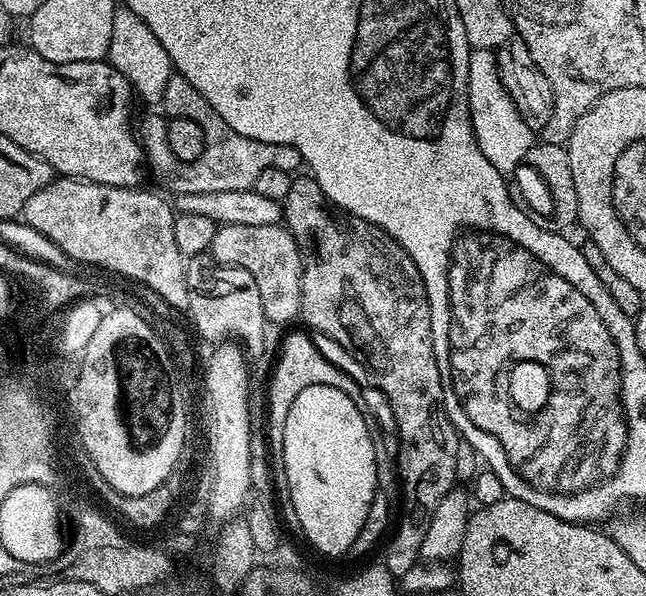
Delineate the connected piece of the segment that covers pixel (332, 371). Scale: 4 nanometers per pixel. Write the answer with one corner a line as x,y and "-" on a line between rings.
307,331
304,332
292,332
280,344
280,357
276,360
276,369
272,372
272,381
268,384
268,396
266,395
266,420
272,424
286,420
294,398
298,398
298,394
306,390
306,386
334,386
334,390
342,390
346,398
354,401
361,399
359,386
338,365
331,364
320,353
319,346
311,340
313,337

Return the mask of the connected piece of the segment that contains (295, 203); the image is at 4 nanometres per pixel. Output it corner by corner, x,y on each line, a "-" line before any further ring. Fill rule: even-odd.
293,175
290,194
286,194
282,202
282,224
300,247
300,260
304,264
300,279
299,319
305,320
313,333
321,332
326,339
332,340
337,349
357,360
363,371
384,391
392,407
392,416
396,419
396,428
400,431
398,488
404,491
404,513
397,524
395,521
383,545
382,560
382,567
392,577
399,578
420,560
422,538
426,538
426,530
430,530
434,510
444,495
453,491
456,455
462,449
462,441
444,412
442,378
438,374
438,362
434,358
432,345
433,320
412,320
414,312
410,302
404,298
394,298
392,272
396,260
404,260
408,256
406,250
402,250
397,240
370,222
347,214
332,216
331,211
333,209
321,192
315,176
-
372,282
378,284
378,298
382,292
382,308
378,310
368,310
360,298
364,292
356,290
360,284
368,288
-
344,310
358,310
372,328
376,342
382,346
382,366
372,364
368,352
360,346
354,332
352,340
348,340
344,348
344,334
340,330
344,324

